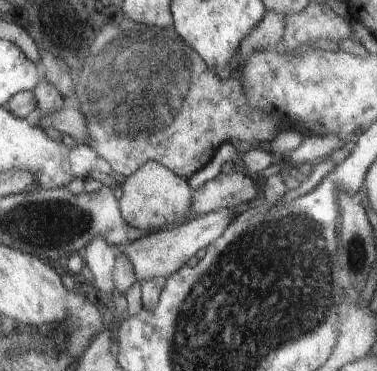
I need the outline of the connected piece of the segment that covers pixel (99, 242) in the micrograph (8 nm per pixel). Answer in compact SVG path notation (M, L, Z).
M97 237L84 247L83 250L88 267L94 276L93 284L98 289L106 291L111 299L118 296L119 293L115 289L113 278L116 257L114 249L104 241L104 238Z

